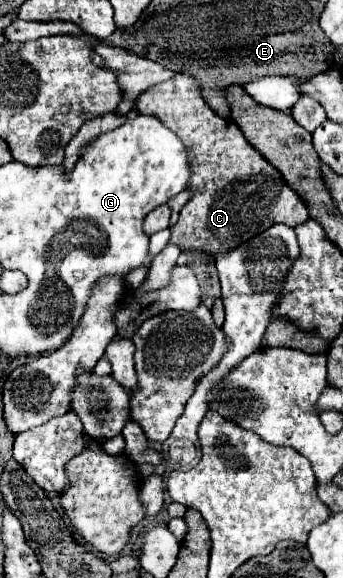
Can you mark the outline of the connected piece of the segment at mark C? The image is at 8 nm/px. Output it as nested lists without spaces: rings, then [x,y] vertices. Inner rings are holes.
[[[181,73],[165,83],[153,85],[139,97],[137,107],[141,113],[157,115],[165,121],[187,147],[193,173],[189,189],[193,197],[183,207],[171,235],[171,243],[177,243],[183,251],[199,251],[205,245],[207,251],[215,255],[245,243],[275,223],[297,227],[309,219],[307,205],[299,201],[281,173],[245,141],[241,129],[233,125],[233,121],[217,117],[217,113],[205,105],[201,85],[197,85],[193,77]]]

